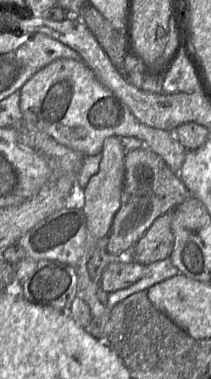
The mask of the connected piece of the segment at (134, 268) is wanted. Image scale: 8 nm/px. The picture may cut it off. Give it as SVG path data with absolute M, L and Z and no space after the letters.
M113 261L103 271L100 288L108 293L127 288L146 273L146 265L137 262Z

